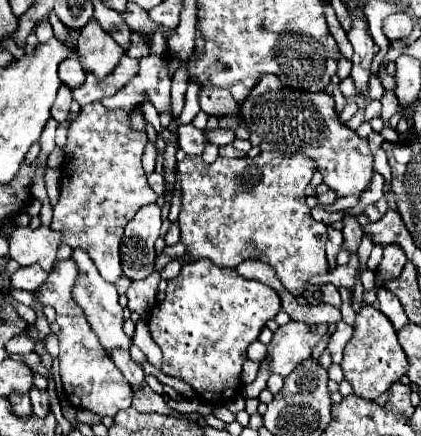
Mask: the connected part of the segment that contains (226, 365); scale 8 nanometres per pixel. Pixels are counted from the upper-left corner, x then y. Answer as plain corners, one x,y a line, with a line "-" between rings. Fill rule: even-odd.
199,259
199,263
185,263
181,273
167,281
165,293
165,301
151,309
147,321
153,341
163,351
163,373
183,379
211,405
229,403
241,387
239,379
241,367
247,359
247,347
259,337
265,323
273,319
281,309
279,295
259,281
243,279
235,269
215,267
215,263
209,259

